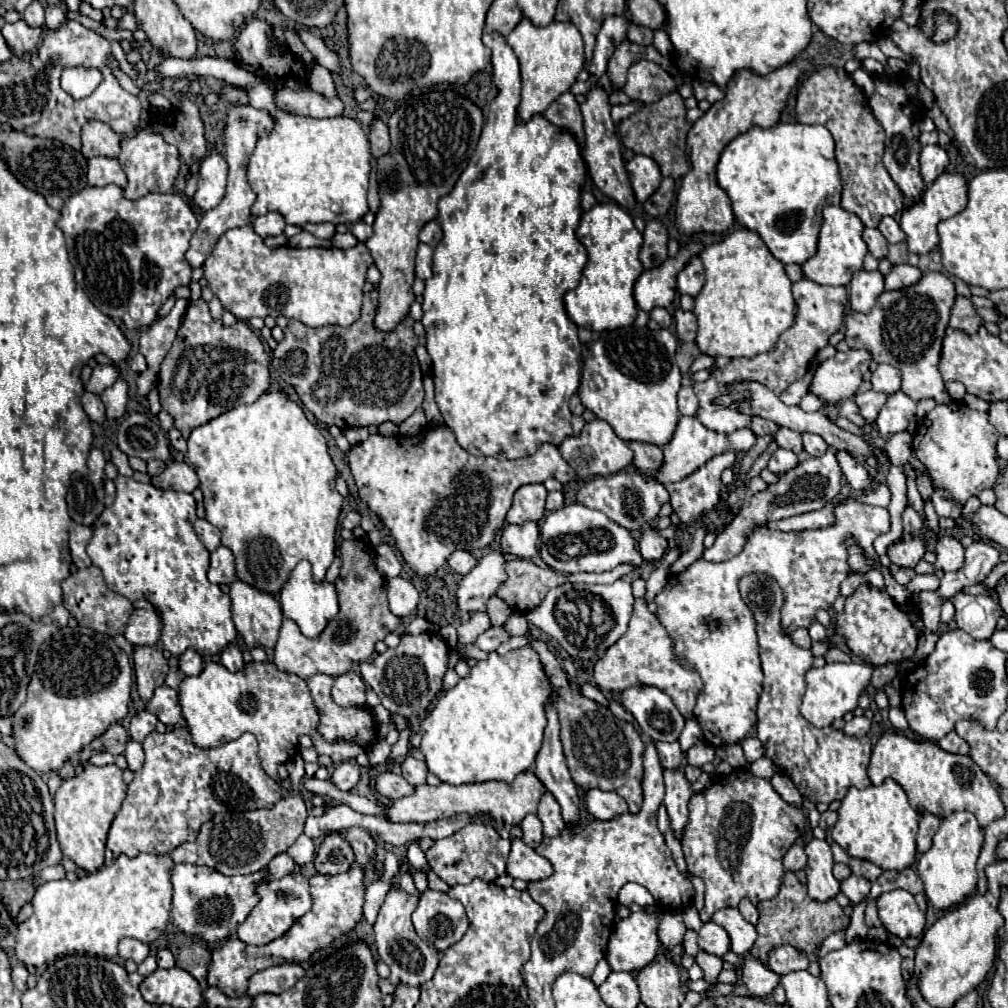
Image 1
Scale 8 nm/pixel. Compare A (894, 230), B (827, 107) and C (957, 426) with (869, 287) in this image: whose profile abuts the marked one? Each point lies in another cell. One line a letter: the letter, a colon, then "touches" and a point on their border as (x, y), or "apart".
A: apart
B: apart
C: apart

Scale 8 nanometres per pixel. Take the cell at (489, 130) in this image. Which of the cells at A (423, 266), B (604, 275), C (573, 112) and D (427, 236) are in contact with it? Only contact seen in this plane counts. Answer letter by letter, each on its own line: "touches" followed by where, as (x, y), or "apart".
A: touches (432, 265)
B: touches (581, 273)
C: touches (563, 129)
D: touches (441, 231)

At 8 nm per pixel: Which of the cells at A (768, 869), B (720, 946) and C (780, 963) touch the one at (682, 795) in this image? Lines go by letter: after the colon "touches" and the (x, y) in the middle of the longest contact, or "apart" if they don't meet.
A: touches (688, 816)
B: apart
C: apart

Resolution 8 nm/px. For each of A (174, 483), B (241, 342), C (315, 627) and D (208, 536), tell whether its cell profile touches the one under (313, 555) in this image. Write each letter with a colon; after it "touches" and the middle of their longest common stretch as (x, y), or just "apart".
A: touches (193, 469)
B: touches (226, 411)
C: touches (293, 569)
D: touches (215, 527)

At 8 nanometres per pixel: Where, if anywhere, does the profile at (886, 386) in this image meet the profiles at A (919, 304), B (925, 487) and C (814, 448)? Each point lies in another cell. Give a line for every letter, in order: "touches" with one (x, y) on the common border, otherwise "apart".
A: touches (895, 369)
B: apart
C: apart

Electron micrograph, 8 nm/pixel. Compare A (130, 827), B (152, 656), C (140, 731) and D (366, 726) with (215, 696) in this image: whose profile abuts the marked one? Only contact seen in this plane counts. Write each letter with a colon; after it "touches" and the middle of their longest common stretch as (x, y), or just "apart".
A: touches (230, 741)
B: apart
C: apart
D: touches (318, 721)

